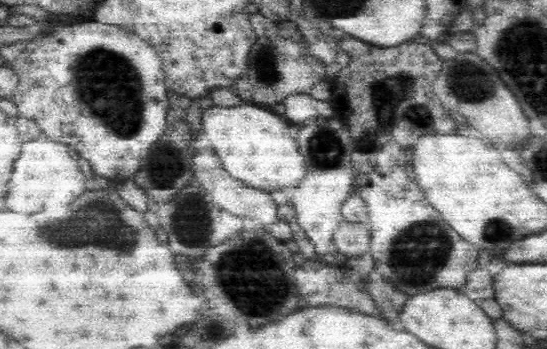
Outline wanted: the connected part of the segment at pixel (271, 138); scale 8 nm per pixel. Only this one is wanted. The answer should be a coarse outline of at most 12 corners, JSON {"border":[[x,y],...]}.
{"border":[[255,105],[202,109],[206,148],[268,193],[305,175],[291,127]]}

